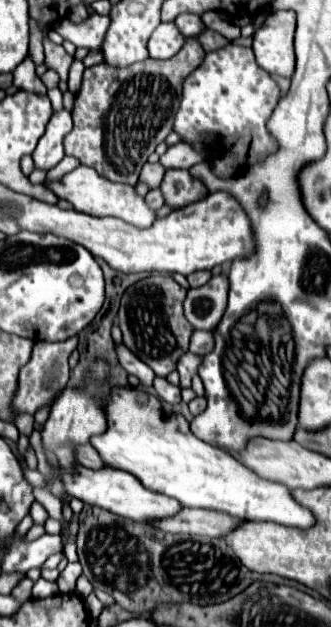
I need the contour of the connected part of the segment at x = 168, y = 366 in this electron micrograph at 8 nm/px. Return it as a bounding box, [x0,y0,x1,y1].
[119,274,193,378]

